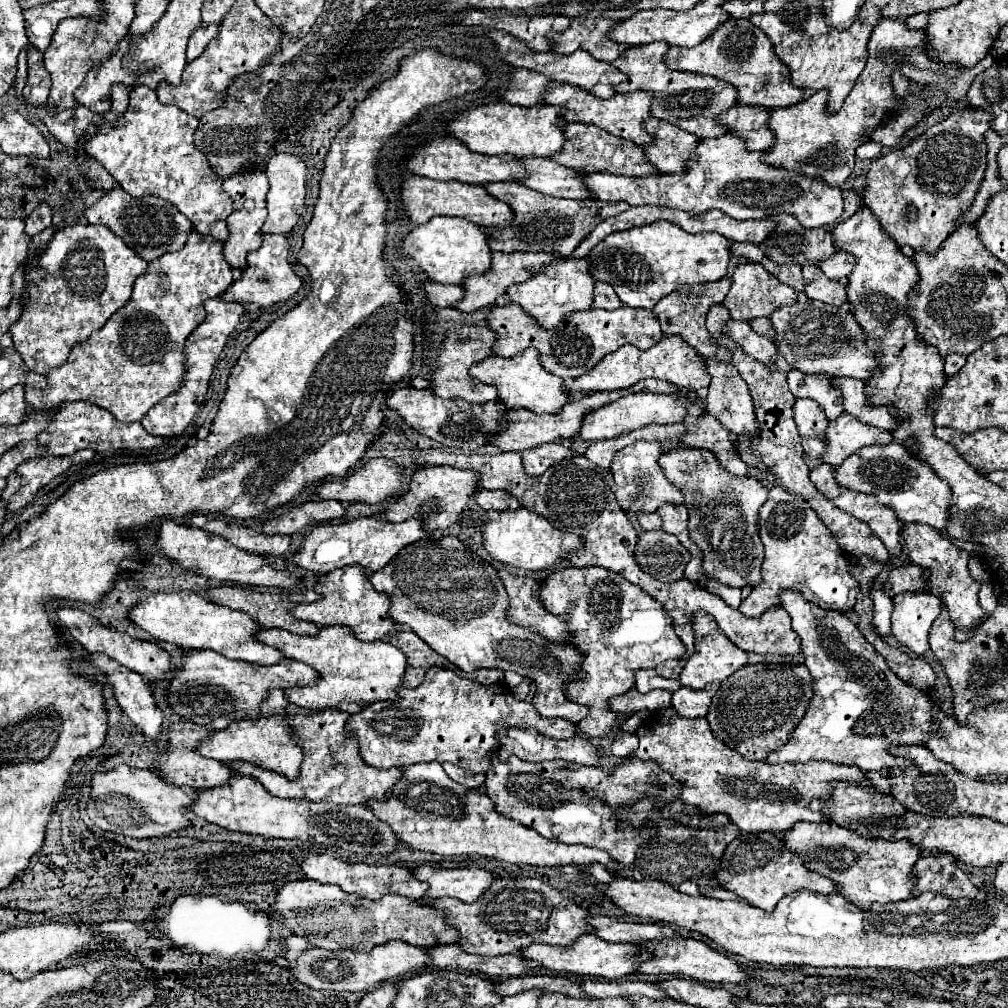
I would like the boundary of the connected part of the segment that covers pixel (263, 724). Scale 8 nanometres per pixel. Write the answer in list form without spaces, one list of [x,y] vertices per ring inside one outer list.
[[[272,690],[270,702],[262,706],[262,718],[254,722],[254,726],[228,726],[226,730],[218,732],[214,730],[208,740],[198,746],[198,752],[202,752],[206,758],[222,760],[222,762],[250,762],[258,768],[276,772],[286,776],[288,780],[296,780],[300,774],[300,764],[304,760],[304,750],[296,744],[294,734],[290,726],[286,724],[286,706],[288,696],[284,690]]]

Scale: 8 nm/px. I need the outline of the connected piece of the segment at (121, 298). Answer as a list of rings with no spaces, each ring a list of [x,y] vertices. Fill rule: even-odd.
[[[74,224],[60,228],[54,238],[48,242],[48,250],[40,260],[40,266],[46,268],[46,278],[28,288],[30,304],[24,308],[20,320],[12,326],[10,334],[14,340],[14,348],[22,354],[24,364],[42,376],[48,376],[52,368],[62,366],[68,360],[68,354],[76,342],[84,342],[90,338],[92,332],[100,330],[104,322],[120,310],[132,294],[132,284],[138,276],[142,276],[148,264],[130,250],[122,238],[110,234],[106,226],[92,226],[92,224]]]

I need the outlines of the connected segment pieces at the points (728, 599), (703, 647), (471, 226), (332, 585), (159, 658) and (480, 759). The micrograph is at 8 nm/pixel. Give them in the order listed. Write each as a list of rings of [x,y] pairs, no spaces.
[[[706,578],[700,582],[700,586],[704,586],[706,590],[712,590],[714,594],[718,594],[728,606],[732,606],[732,608],[738,608],[740,606],[740,602],[742,602],[742,598],[740,598],[740,588],[722,588],[722,586],[718,586],[718,582],[706,582]]]
[[[696,614],[696,618],[692,618],[696,634],[702,634],[696,640],[696,650],[694,654],[688,658],[682,674],[680,674],[680,682],[684,686],[690,686],[694,690],[702,690],[706,684],[710,682],[724,682],[728,676],[732,676],[738,668],[742,668],[748,662],[748,652],[740,650],[736,644],[732,644],[726,634],[718,628],[718,624],[714,622],[714,618],[710,618],[710,614]]]
[[[436,216],[430,222],[416,226],[404,238],[404,252],[416,260],[416,264],[428,274],[430,280],[442,284],[460,284],[464,282],[464,278],[484,274],[492,268],[490,266],[492,250],[486,232],[466,218]]]
[[[348,566],[340,570],[332,570],[326,578],[326,582],[320,582],[322,586],[322,600],[314,604],[298,604],[292,614],[298,620],[314,622],[318,626],[332,626],[342,624],[354,630],[354,634],[364,640],[390,640],[390,632],[394,630],[394,620],[390,618],[390,596],[384,592],[374,590],[370,582],[370,572],[362,566]]]
[[[58,608],[58,618],[68,626],[68,630],[72,632],[72,636],[92,654],[92,652],[100,652],[100,654],[106,654],[110,658],[114,658],[116,662],[122,662],[124,666],[128,666],[130,670],[142,674],[146,680],[150,682],[158,682],[158,680],[164,680],[172,674],[172,656],[162,650],[160,646],[152,644],[152,642],[146,642],[146,640],[134,640],[130,638],[128,634],[124,632],[116,632],[116,630],[110,630],[106,626],[102,626],[96,618],[88,616],[84,610],[74,610],[74,608]]]
[[[434,666],[426,672],[422,684],[414,690],[402,688],[398,690],[396,700],[382,700],[372,702],[362,712],[350,716],[348,720],[348,732],[352,732],[356,738],[360,738],[360,752],[366,764],[374,768],[404,768],[420,762],[452,762],[468,772],[486,772],[492,764],[492,756],[498,754],[500,744],[496,738],[496,732],[500,728],[518,726],[518,728],[536,728],[546,738],[572,738],[576,734],[576,724],[566,718],[544,718],[538,714],[538,710],[532,706],[532,702],[520,702],[512,696],[506,684],[478,684],[474,680],[466,680],[448,668]]]

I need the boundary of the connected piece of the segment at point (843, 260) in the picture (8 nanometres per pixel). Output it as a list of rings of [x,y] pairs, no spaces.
[[[836,252],[836,254],[830,256],[828,260],[820,262],[818,266],[822,268],[822,272],[824,272],[828,278],[832,278],[832,280],[844,280],[844,278],[852,272],[854,264],[856,264],[856,258],[852,258],[852,256],[846,254],[846,252]]]

